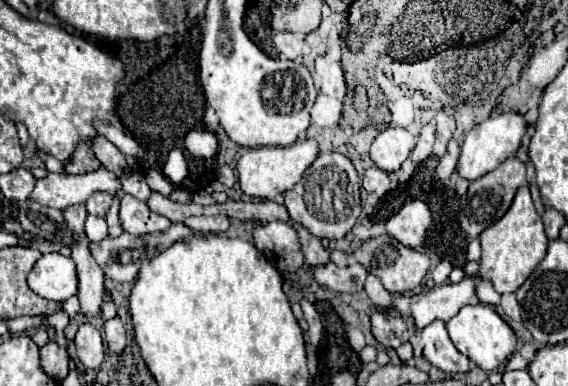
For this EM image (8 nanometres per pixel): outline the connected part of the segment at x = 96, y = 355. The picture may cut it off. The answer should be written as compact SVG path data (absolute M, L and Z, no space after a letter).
M83 323L75 335L75 347L77 347L77 357L87 369L99 369L103 363L103 339L101 333L91 325Z

